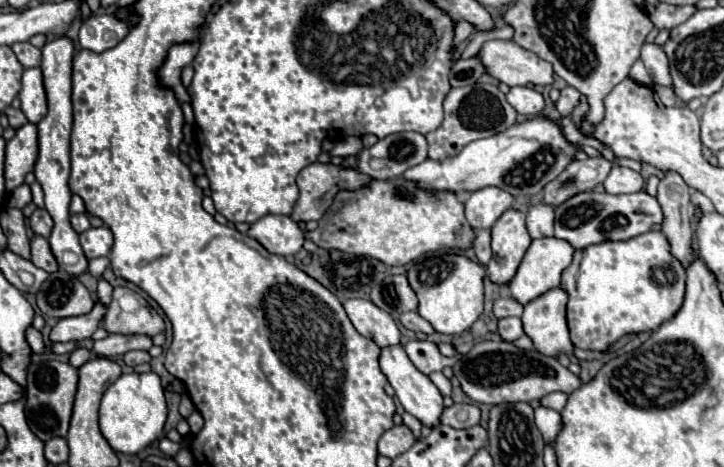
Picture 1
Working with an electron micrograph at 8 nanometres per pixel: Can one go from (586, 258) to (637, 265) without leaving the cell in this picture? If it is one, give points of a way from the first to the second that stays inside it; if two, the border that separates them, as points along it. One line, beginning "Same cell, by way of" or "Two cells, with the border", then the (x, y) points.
Same cell, by way of (604, 274)

